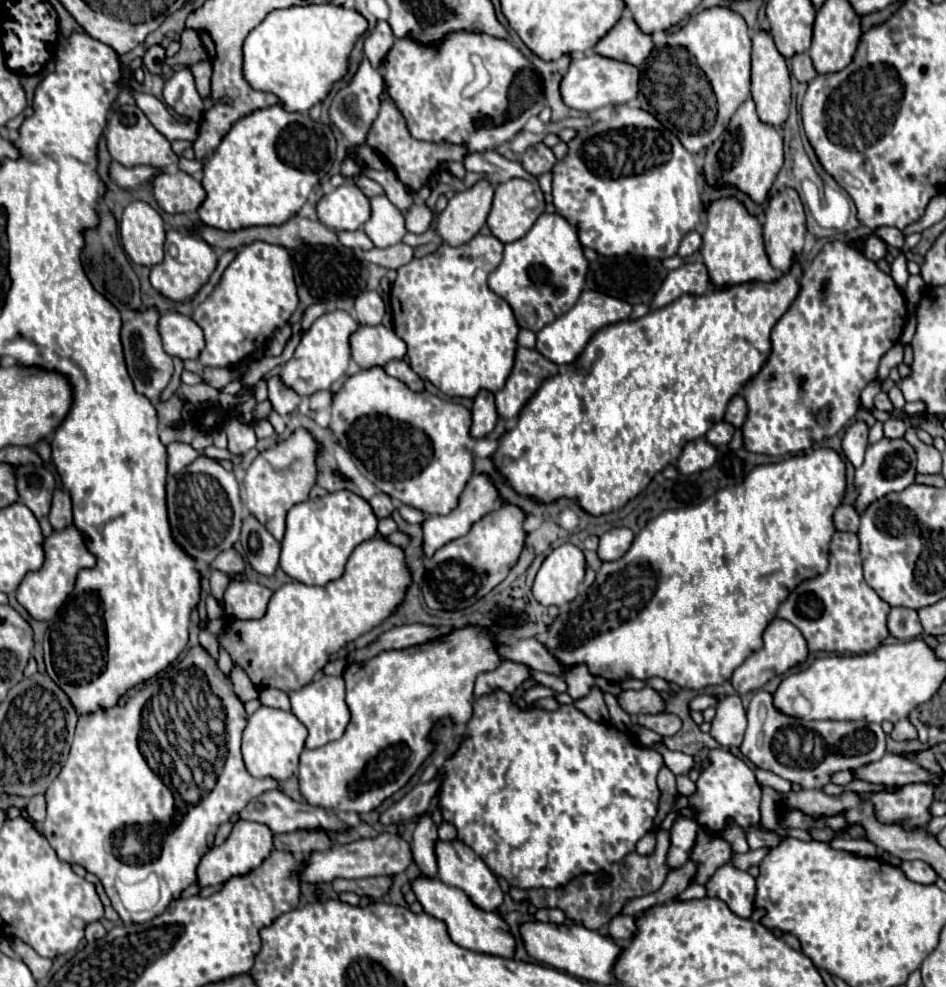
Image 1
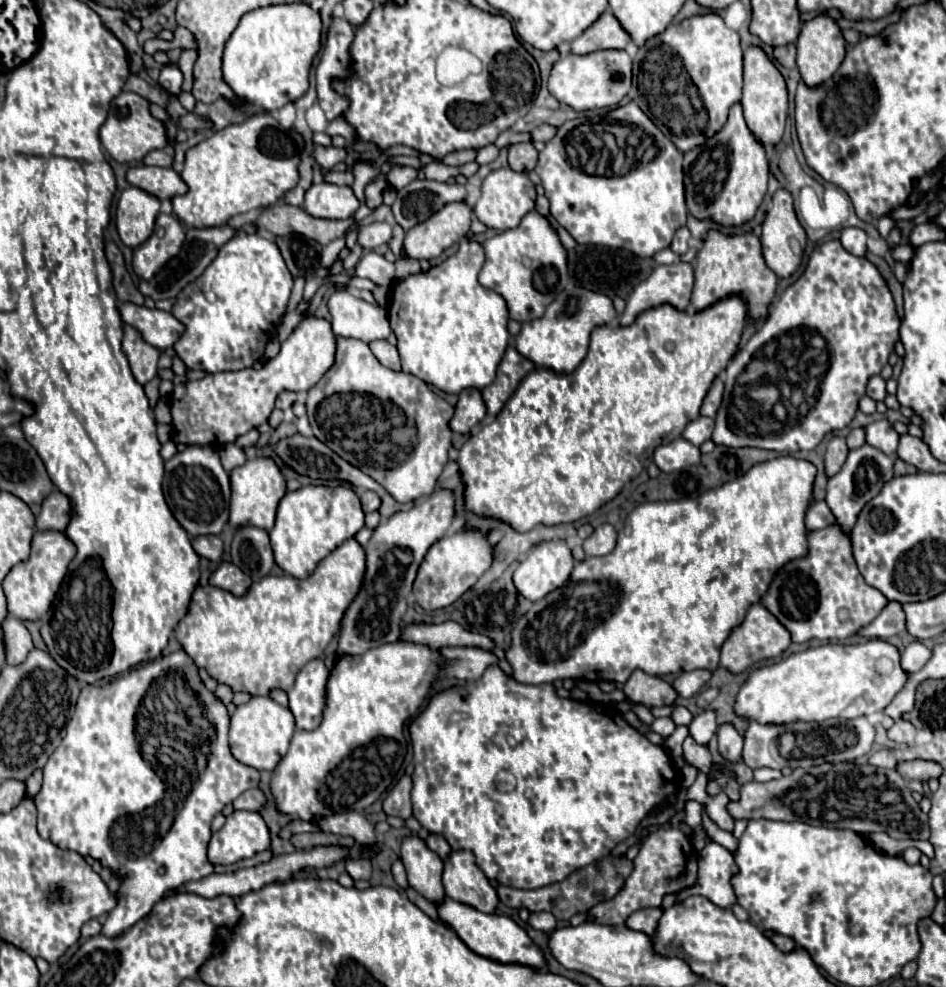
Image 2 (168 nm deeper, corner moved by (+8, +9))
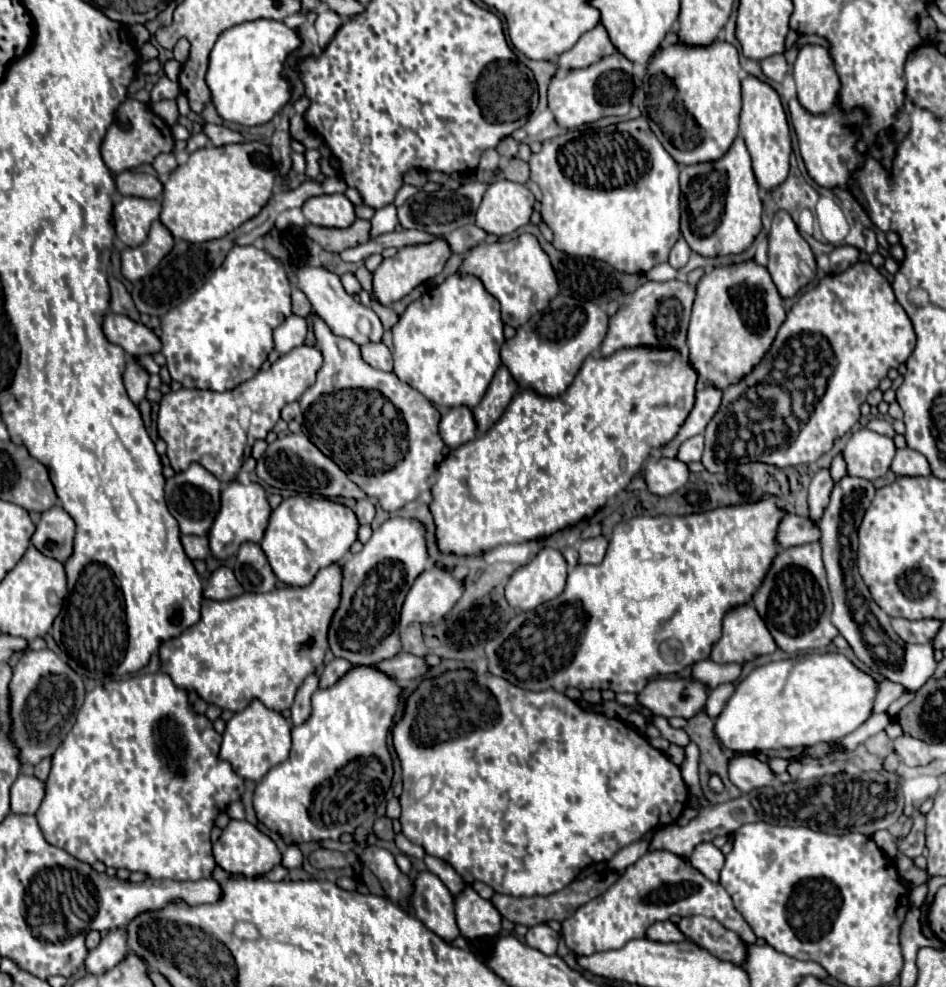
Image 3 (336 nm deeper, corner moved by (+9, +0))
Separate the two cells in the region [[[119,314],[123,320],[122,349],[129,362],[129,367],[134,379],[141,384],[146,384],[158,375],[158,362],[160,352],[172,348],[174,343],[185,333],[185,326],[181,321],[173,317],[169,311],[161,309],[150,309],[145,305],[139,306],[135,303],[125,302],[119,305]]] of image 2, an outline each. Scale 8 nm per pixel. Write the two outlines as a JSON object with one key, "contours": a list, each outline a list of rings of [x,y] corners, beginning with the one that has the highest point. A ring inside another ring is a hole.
{"contours":[[[[131,302],[119,305],[118,311],[124,324],[135,327],[146,343],[160,351],[172,348],[185,333],[185,326],[169,311],[150,309]]],[[[123,324],[122,349],[137,382],[146,384],[158,375],[157,361],[161,351],[146,343],[141,332],[129,324]]]]}

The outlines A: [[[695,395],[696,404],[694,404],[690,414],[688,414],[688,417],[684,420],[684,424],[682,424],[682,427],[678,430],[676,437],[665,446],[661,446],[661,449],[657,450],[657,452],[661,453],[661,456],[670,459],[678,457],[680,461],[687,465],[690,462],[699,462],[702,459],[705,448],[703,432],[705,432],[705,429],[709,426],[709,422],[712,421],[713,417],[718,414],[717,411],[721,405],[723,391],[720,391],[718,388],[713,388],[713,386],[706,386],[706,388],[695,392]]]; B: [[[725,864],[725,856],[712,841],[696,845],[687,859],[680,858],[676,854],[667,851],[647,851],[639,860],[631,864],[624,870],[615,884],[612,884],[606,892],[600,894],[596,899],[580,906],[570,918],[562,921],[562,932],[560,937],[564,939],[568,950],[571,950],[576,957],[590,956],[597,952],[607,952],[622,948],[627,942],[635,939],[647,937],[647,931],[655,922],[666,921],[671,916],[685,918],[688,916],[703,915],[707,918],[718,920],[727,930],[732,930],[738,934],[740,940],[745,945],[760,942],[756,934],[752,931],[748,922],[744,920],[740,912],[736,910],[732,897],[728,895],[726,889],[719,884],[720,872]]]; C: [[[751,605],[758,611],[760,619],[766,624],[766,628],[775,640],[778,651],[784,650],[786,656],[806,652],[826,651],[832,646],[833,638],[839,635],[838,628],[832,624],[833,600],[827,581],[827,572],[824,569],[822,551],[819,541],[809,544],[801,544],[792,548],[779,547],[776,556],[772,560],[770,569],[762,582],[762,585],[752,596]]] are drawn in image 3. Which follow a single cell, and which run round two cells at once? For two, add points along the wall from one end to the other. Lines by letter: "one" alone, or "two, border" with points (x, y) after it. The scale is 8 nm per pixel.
A: two, border (702, 435), (698, 433), (688, 437), (678, 447), (677, 456)
B: two, border (687, 858), (704, 875), (712, 881), (718, 882)
C: one

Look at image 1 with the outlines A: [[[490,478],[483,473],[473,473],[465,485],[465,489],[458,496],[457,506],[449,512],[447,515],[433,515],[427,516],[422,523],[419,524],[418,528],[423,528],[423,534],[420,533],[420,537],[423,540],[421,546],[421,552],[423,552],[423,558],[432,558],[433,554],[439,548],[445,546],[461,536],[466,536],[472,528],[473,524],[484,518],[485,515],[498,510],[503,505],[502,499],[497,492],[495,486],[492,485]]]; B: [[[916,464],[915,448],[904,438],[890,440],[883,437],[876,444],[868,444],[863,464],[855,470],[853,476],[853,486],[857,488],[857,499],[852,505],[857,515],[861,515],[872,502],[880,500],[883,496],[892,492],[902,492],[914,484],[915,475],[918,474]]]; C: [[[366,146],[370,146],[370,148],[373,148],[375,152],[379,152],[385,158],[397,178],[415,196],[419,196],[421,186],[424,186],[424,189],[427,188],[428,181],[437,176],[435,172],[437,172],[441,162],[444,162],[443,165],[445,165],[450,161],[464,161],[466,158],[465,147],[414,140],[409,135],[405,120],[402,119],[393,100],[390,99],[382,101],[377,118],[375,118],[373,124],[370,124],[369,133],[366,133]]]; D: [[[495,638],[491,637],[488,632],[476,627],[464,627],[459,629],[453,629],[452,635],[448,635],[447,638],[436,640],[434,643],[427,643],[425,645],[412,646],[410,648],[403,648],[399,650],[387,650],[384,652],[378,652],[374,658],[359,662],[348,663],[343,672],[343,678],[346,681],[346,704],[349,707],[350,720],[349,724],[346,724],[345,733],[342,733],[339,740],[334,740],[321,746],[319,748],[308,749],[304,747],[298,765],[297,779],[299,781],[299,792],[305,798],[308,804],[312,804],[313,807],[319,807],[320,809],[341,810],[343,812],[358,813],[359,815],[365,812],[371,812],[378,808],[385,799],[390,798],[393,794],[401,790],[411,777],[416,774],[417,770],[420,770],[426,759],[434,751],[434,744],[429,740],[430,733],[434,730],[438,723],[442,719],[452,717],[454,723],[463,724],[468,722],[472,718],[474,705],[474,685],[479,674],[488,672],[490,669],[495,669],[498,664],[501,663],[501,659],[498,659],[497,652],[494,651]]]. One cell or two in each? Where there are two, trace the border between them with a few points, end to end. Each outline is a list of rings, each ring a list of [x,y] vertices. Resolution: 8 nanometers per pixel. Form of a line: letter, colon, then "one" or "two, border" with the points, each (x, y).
A: one
B: one
C: one
D: one

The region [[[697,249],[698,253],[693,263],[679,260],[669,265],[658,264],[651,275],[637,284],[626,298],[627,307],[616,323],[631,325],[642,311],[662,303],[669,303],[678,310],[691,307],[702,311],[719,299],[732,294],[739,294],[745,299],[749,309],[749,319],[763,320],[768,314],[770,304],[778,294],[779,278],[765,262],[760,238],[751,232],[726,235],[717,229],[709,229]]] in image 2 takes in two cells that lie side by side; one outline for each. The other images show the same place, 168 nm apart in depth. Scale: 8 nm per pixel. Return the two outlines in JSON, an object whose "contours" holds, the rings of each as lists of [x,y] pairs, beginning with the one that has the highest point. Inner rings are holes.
{"contours":[[[[709,229],[697,249],[698,253],[693,262],[691,308],[702,311],[727,295],[739,294],[748,305],[749,319],[763,320],[778,294],[779,278],[765,262],[760,238],[751,232],[726,235],[717,229]]],[[[678,261],[669,265],[657,265],[651,275],[645,281],[637,284],[633,292],[626,298],[627,307],[616,323],[620,325],[631,325],[642,311],[651,307],[657,307],[662,303],[669,303],[678,310],[691,307],[691,296],[694,287],[693,263]]]]}

